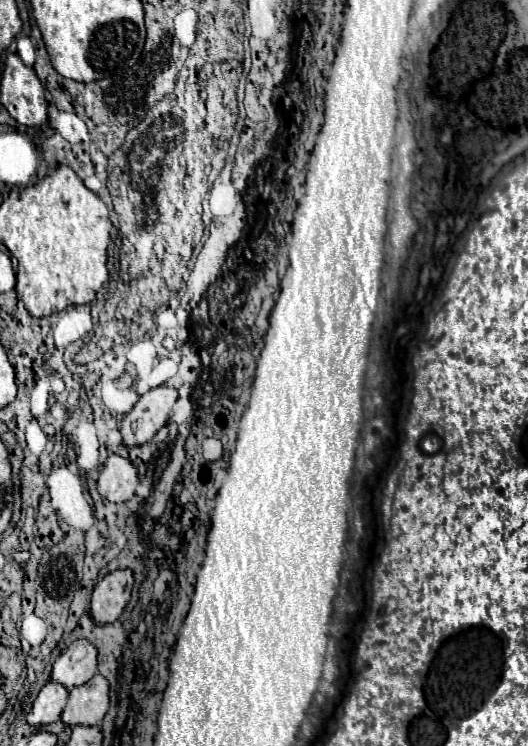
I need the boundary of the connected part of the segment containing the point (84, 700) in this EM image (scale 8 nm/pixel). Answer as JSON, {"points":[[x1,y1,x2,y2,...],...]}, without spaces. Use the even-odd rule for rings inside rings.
{"points":[[98,673,88,683,74,687,68,693,68,703,60,721,68,727,76,725,100,725,108,711,108,681]]}

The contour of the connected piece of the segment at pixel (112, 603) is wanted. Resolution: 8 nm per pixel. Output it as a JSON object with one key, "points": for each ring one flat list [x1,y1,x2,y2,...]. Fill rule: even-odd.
{"points":[[112,571,108,573,92,591,90,599,90,617,98,625,110,625,120,617,124,611,126,603,130,601,130,591,132,591,132,571]]}

